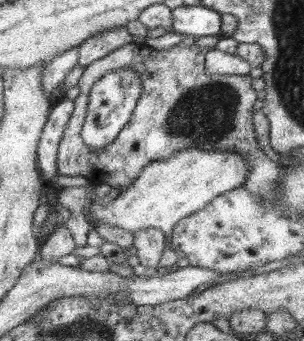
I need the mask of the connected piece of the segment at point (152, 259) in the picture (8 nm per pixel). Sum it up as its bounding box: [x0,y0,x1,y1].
[133,228,169,268]

